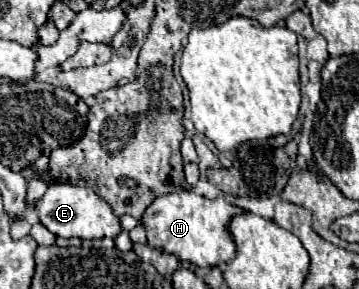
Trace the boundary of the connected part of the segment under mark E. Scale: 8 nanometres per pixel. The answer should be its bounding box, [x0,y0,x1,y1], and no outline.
[34,182,122,238]

